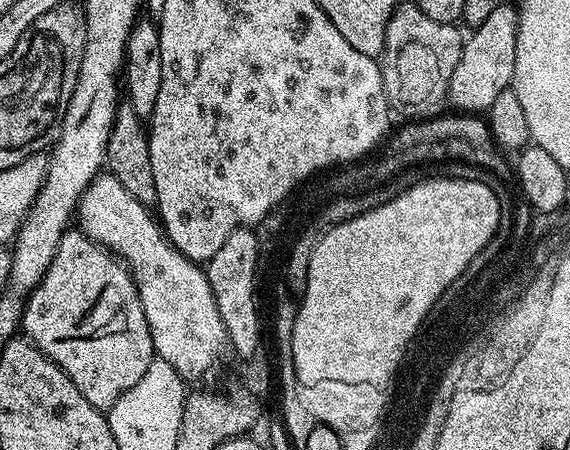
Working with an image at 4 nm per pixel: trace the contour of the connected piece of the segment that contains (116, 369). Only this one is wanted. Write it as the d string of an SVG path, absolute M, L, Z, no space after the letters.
M79 230L64 233L40 285L28 295L22 332L68 375L90 406L101 410L112 408L146 374L146 366L154 358L146 314L128 265Z

